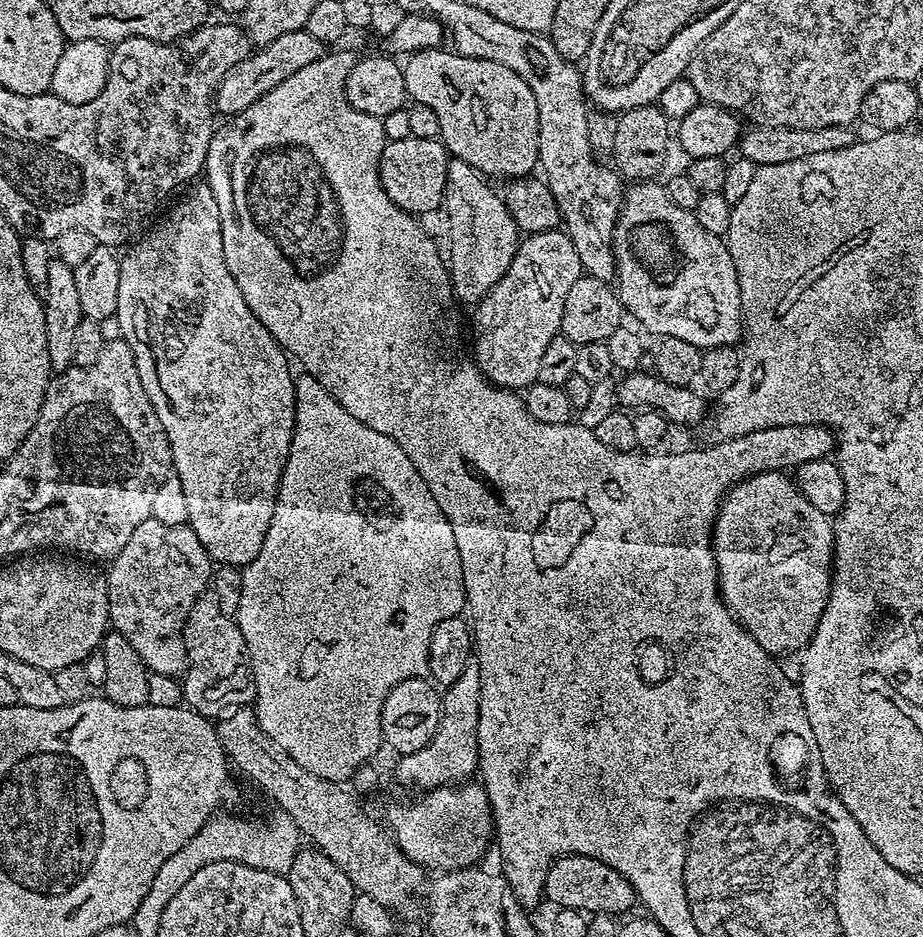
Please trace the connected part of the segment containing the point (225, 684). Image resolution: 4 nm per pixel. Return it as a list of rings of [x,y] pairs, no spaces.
[[[210,590],[203,592],[194,606],[190,606],[190,614],[186,614],[184,641],[188,670],[182,677],[182,683],[187,707],[201,716],[216,718],[225,710],[253,703],[256,687],[252,681],[252,663],[244,645],[242,630],[238,630],[233,617],[222,614],[218,598],[214,598]]]

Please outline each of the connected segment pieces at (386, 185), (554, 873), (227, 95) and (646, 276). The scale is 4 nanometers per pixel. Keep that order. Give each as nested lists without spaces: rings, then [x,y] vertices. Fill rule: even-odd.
[[[404,134],[401,140],[389,139],[380,154],[380,164],[376,167],[376,173],[380,176],[380,186],[385,195],[390,198],[404,212],[421,214],[420,212],[434,213],[441,207],[444,197],[444,186],[447,178],[447,164],[449,162],[447,149],[439,139],[427,140],[416,138],[411,134]]]
[[[589,856],[557,857],[544,876],[542,896],[556,908],[569,908],[585,914],[628,912],[632,904],[637,903],[635,890],[622,874],[618,874],[618,870],[614,870],[614,866],[606,866],[606,862]]]
[[[303,30],[282,34],[282,38],[274,38],[274,42],[259,45],[251,56],[245,60],[239,60],[228,71],[226,78],[216,87],[216,99],[214,108],[221,117],[231,118],[237,116],[242,110],[254,106],[262,94],[274,90],[278,82],[286,82],[290,74],[298,74],[302,66],[310,66],[310,62],[318,62],[325,54],[326,46],[318,42],[318,38],[310,38],[310,34]]]
[[[636,182],[625,191],[612,231],[612,253],[616,256],[616,295],[623,311],[627,315],[629,312],[645,333],[653,332],[656,338],[685,339],[701,350],[741,343],[744,315],[740,309],[740,287],[725,237],[710,234],[698,223],[695,212],[674,206],[663,183]]]

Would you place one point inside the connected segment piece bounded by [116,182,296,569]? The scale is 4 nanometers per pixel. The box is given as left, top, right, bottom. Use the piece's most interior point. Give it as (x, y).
(220, 384)

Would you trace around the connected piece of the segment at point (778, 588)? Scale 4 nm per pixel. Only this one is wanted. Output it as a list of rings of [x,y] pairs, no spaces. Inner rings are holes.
[[[762,472],[757,476],[750,476],[746,480],[740,480],[734,487],[729,488],[724,495],[724,501],[720,503],[720,509],[716,515],[716,526],[712,529],[712,553],[716,559],[716,578],[720,581],[720,598],[728,607],[745,630],[762,646],[762,650],[773,654],[780,652],[792,652],[803,649],[812,637],[818,624],[818,618],[828,601],[828,591],[832,585],[832,520],[822,510],[814,510],[810,502],[798,491],[791,475],[779,472]]]

